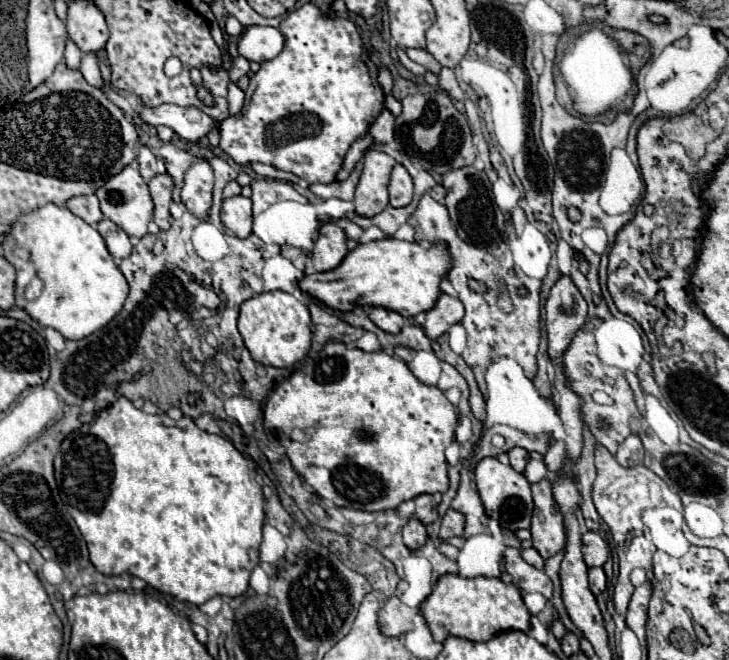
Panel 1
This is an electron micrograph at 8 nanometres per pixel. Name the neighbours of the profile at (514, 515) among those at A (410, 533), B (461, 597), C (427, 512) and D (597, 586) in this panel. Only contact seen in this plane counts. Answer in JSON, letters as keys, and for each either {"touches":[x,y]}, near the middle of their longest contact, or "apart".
{"A":"apart","B":"apart","C":"apart","D":"apart"}

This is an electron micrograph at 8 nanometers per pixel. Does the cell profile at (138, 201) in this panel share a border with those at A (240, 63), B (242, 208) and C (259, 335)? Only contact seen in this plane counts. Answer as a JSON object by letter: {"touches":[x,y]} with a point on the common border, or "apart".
{"A":"apart","B":"apart","C":"apart"}

